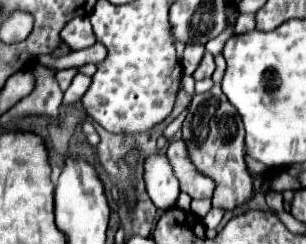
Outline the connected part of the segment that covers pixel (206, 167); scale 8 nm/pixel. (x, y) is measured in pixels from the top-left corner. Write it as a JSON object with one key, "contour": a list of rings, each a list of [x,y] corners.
{"contour":[[[213,87],[211,91],[193,97],[187,119],[183,123],[183,137],[187,139],[189,157],[197,169],[217,183],[213,207],[233,211],[253,199],[255,189],[253,179],[245,167],[245,131],[241,125],[241,115],[237,109],[233,109],[221,87]]]}

